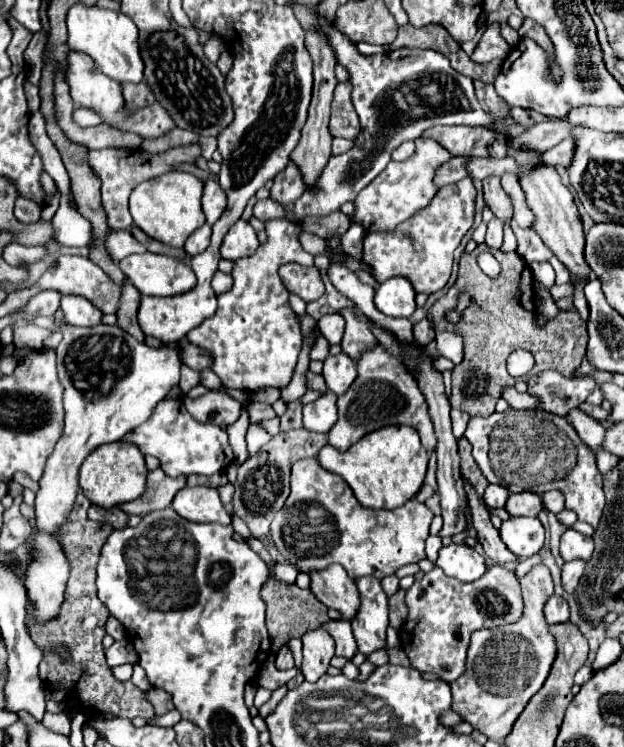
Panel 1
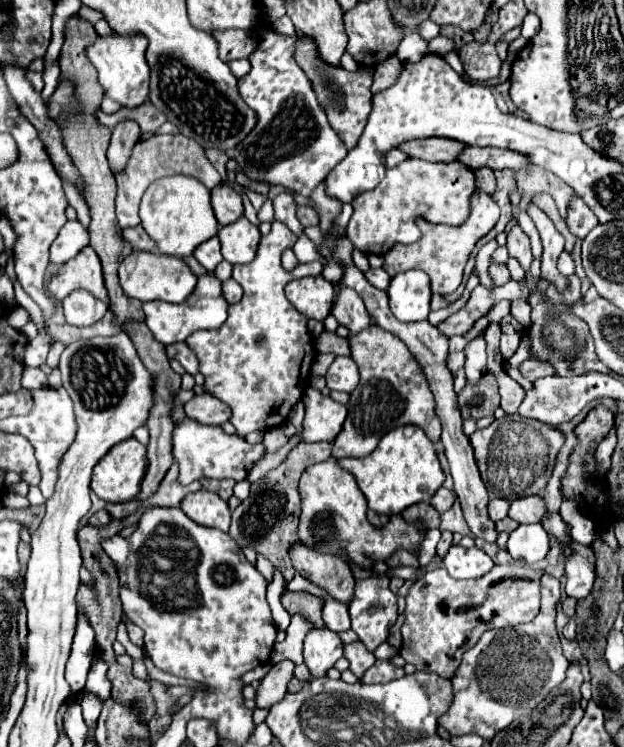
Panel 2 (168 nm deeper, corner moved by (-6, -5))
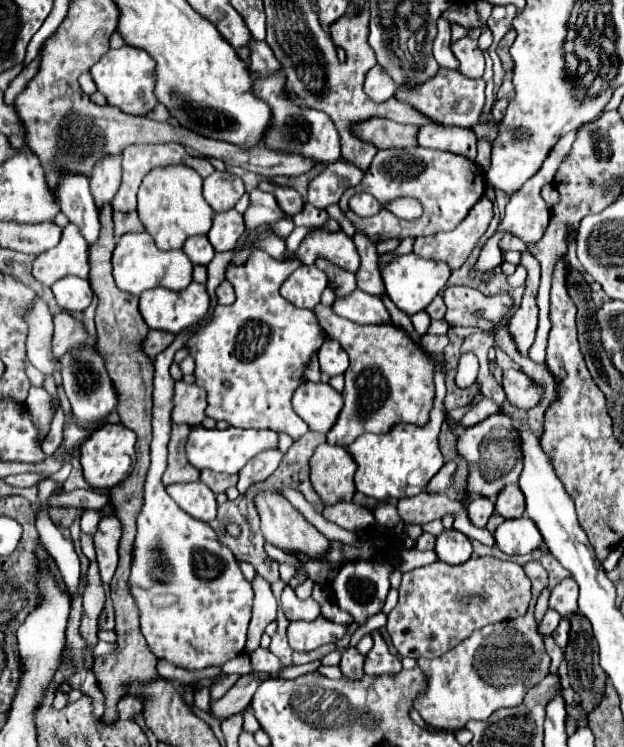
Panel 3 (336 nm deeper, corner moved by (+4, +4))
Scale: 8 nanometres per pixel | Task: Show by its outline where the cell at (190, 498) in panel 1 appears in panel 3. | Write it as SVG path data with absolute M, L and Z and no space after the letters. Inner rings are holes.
M203 482L189 484L171 484L167 494L179 504L181 510L191 514L197 520L211 522L217 516L217 502L213 490Z

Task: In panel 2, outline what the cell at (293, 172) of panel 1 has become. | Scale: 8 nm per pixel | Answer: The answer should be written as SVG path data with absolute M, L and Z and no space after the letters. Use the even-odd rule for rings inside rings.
M281 193L273 199L273 209L275 209L275 221L285 223L297 237L303 235L303 225L299 223L295 211L297 211L297 203L293 199L291 193Z

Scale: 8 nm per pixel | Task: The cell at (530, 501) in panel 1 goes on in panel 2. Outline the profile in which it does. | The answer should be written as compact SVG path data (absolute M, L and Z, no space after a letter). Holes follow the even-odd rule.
M537 495L515 499L509 507L509 517L517 523L539 523L539 517L543 517L543 499Z

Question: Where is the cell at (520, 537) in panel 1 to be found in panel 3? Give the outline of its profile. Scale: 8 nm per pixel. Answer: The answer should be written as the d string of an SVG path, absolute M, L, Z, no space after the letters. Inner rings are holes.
M529 516L505 520L497 530L495 530L495 542L497 548L503 550L505 554L529 554L535 548L543 544L543 536L539 528L529 520Z

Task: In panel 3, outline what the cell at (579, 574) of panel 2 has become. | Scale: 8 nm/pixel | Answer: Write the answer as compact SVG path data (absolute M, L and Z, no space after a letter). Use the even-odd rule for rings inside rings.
M573 578L561 580L553 590L551 590L551 600L549 606L555 608L561 616L569 616L571 612L577 610L577 582Z

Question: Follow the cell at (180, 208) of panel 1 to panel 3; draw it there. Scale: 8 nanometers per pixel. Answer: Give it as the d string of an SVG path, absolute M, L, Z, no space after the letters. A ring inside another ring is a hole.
M189 166L153 168L141 182L137 192L137 214L159 250L183 248L187 238L209 232L213 210L205 202L201 186L203 178Z

